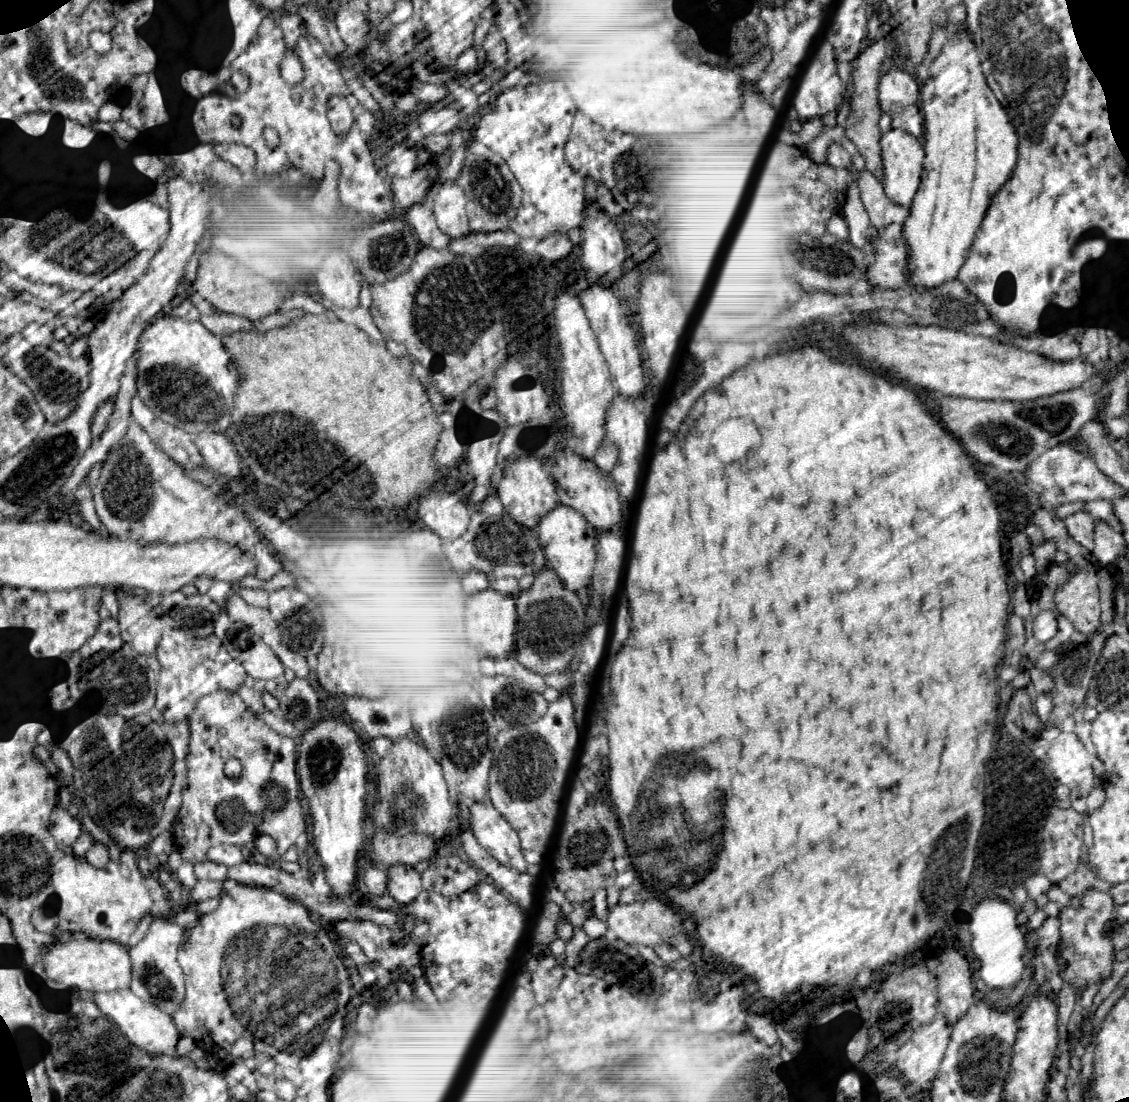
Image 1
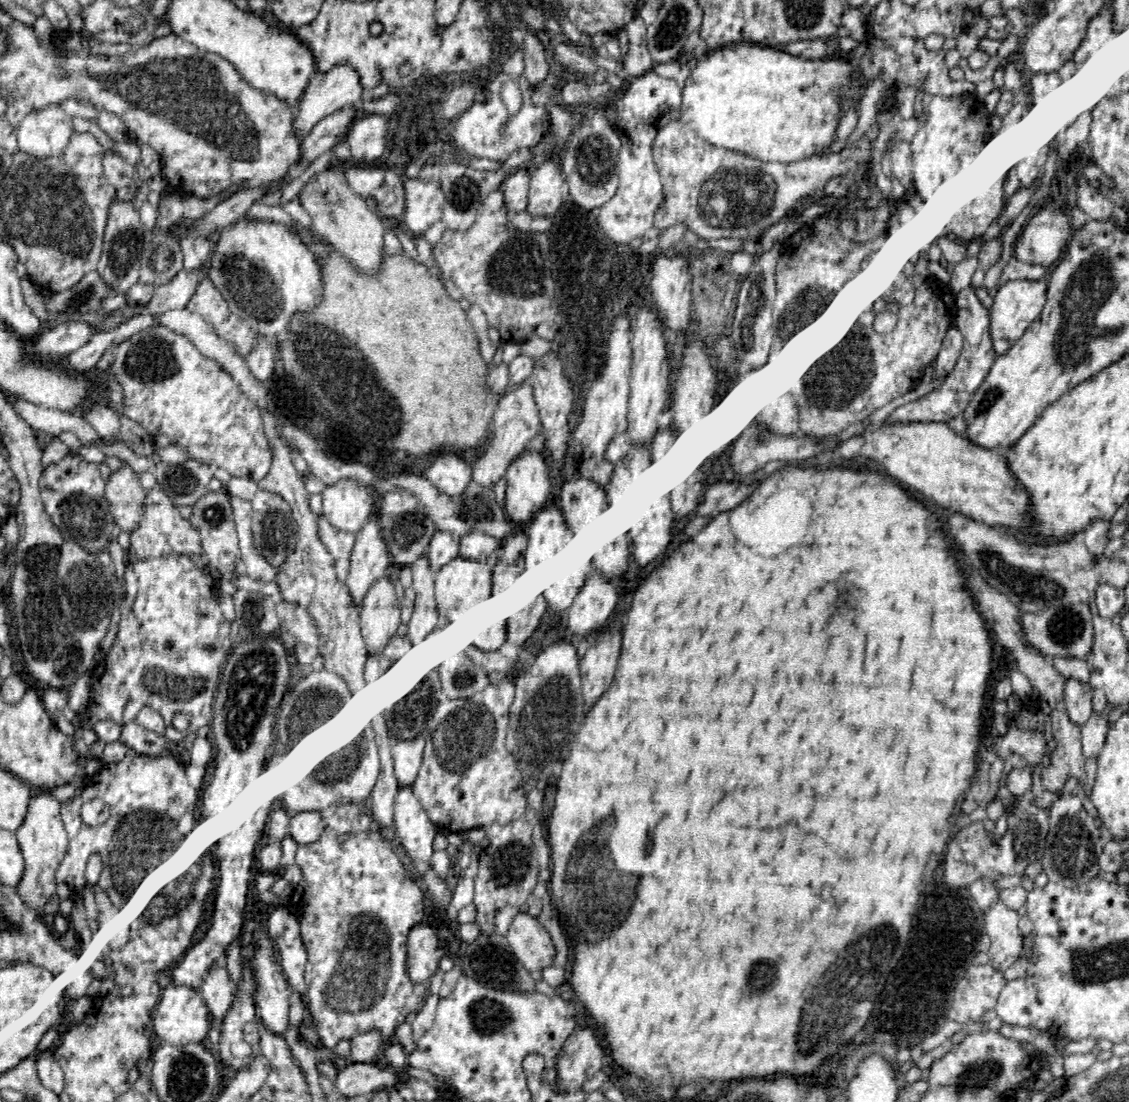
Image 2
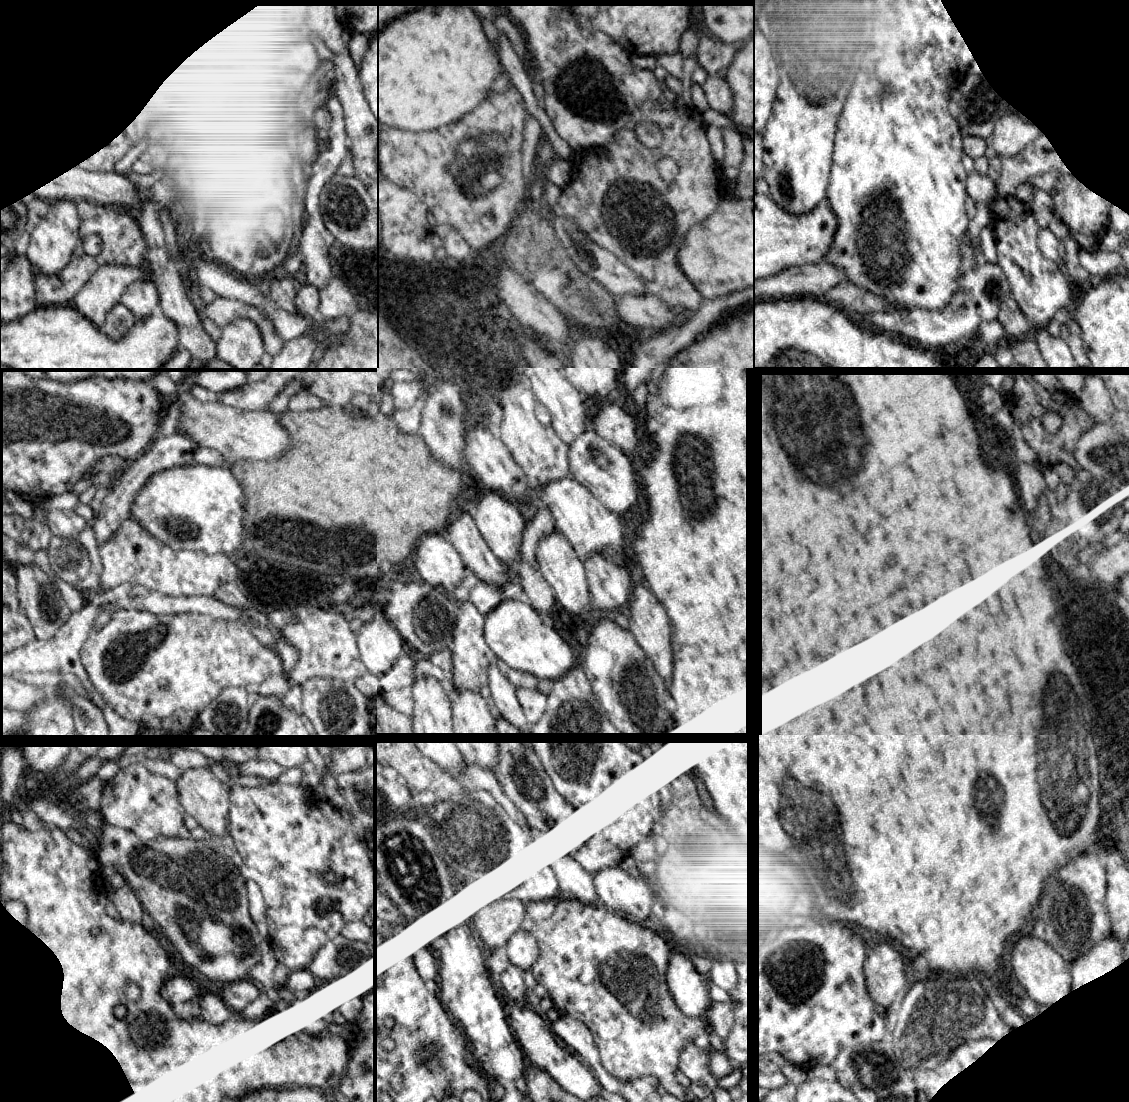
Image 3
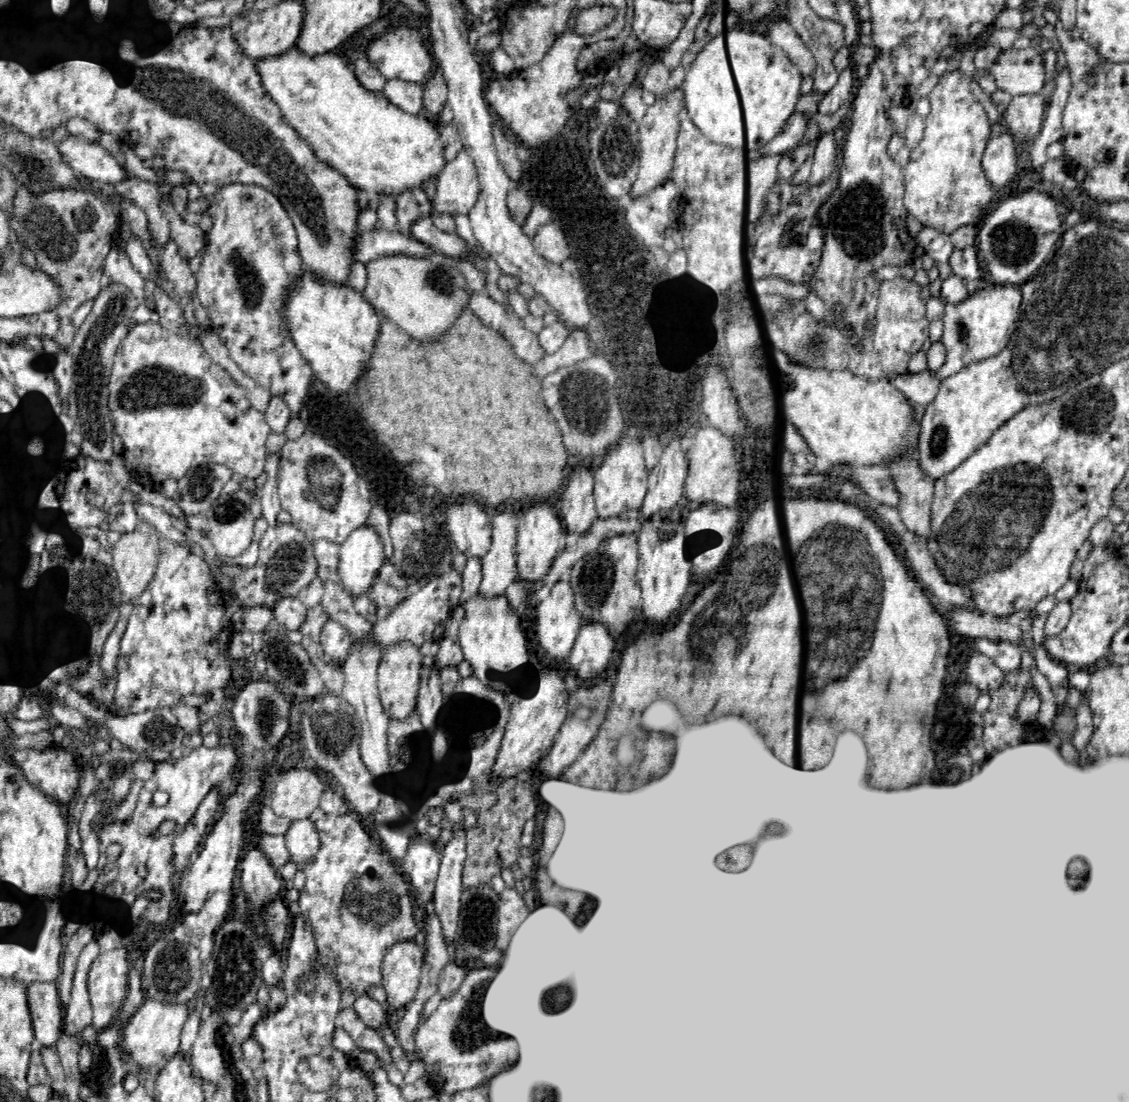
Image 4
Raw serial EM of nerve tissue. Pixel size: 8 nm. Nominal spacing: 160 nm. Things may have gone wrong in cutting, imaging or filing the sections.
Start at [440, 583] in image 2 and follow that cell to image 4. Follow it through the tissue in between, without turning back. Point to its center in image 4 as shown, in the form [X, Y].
[490, 637]

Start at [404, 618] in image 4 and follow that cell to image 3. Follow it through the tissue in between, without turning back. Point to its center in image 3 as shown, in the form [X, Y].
[472, 655]

